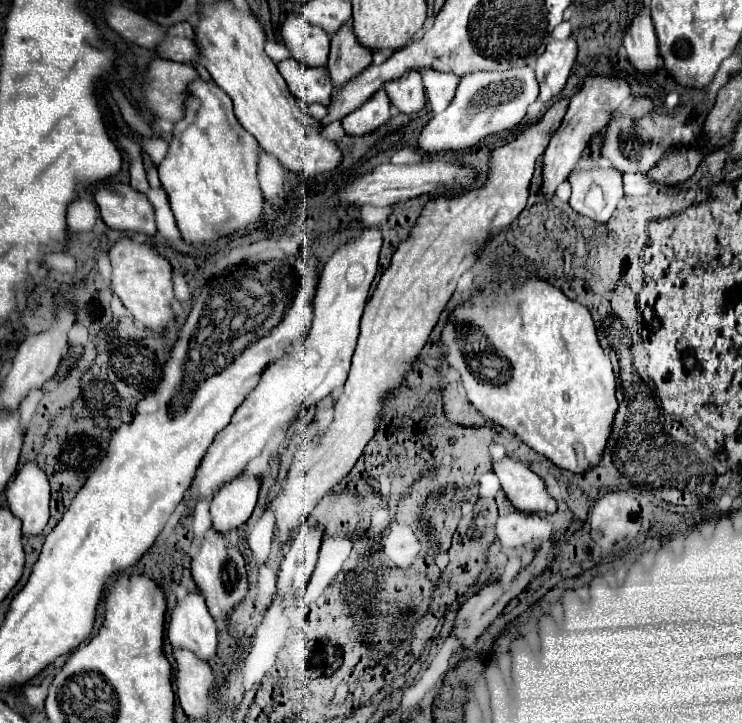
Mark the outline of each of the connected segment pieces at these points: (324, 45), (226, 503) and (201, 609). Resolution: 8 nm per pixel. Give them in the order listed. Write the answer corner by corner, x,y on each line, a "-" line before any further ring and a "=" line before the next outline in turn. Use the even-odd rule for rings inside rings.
292,14
282,24
282,42
296,60
308,66
326,66
330,52
330,36
320,28
304,20
300,14
=
240,474
220,486
212,500
212,526
218,532
228,532
242,526
252,516
258,490
260,478
246,474
=
200,592
186,594
172,610
168,640
176,648
188,648
200,660
210,660
218,646
218,628

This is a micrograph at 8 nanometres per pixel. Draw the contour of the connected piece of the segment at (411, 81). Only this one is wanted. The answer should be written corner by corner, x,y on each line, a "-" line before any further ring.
408,70
402,78
390,80
384,84
384,90
390,102
404,114
414,114
424,108
424,84
416,70

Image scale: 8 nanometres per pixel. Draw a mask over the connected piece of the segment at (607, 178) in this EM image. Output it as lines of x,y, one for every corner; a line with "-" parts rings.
596,168
596,170
576,170
568,176
568,182
572,186
570,206
596,222
608,222
622,200
622,174
614,168

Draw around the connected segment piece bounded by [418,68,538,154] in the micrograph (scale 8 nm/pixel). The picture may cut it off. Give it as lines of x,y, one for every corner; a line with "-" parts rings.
512,68
506,72
472,72
466,74
456,90
452,104
436,114
422,130
418,146
424,152
466,150
476,146
490,132
514,128
526,116
526,110
538,98
538,82
532,68

